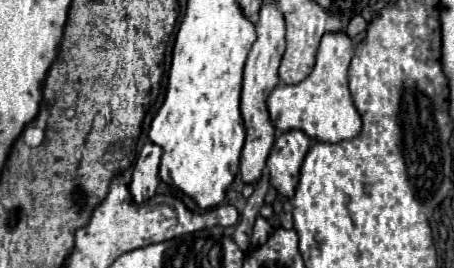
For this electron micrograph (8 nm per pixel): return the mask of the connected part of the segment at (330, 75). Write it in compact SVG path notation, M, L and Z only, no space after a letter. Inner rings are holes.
M325 33L317 49L317 63L307 79L297 85L279 83L269 99L269 115L279 133L299 129L305 131L315 141L337 143L343 139L353 139L361 131L361 117L353 105L349 87L347 87L347 69L353 57L353 39L343 33Z

